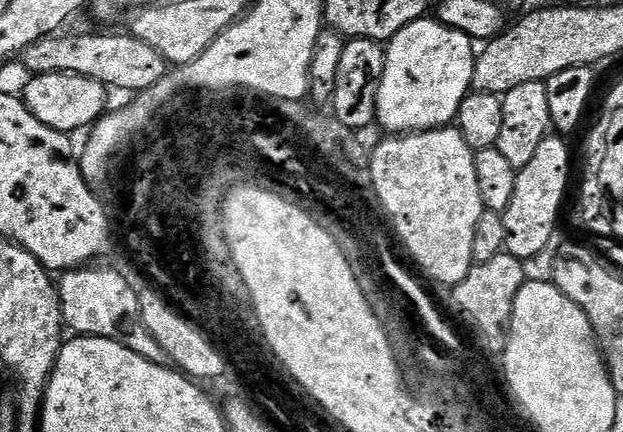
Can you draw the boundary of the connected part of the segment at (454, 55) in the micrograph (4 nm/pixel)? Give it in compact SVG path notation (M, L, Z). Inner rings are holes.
M422 18L396 32L385 48L385 69L379 82L377 119L385 134L430 132L432 128L452 125L463 98L473 87L475 44L467 34L440 24L436 18Z

